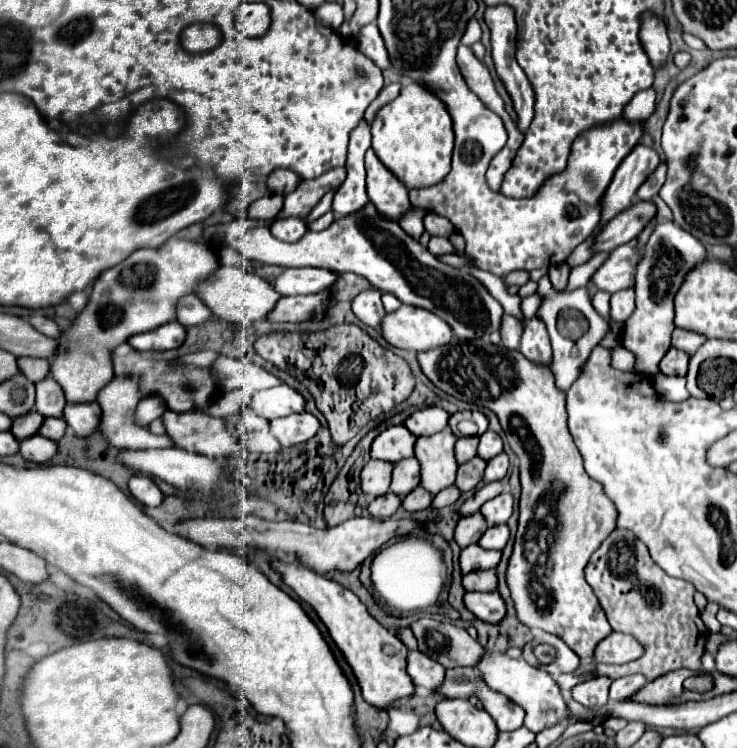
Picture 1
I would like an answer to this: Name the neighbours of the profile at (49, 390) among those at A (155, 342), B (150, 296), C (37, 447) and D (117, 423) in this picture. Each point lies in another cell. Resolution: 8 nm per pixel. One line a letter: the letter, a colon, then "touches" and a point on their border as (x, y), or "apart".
A: apart
B: touches (61, 388)
C: apart
D: apart

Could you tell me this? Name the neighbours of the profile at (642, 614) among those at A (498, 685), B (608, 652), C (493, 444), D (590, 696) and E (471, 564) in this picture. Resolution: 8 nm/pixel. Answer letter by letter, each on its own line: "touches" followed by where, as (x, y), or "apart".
A: touches (560, 688)
B: touches (625, 662)
C: apart
D: touches (587, 680)
E: apart

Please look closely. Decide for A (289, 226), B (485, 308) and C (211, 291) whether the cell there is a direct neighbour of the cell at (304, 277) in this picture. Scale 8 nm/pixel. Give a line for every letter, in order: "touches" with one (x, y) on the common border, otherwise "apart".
A: apart
B: touches (313, 267)
C: touches (276, 289)

